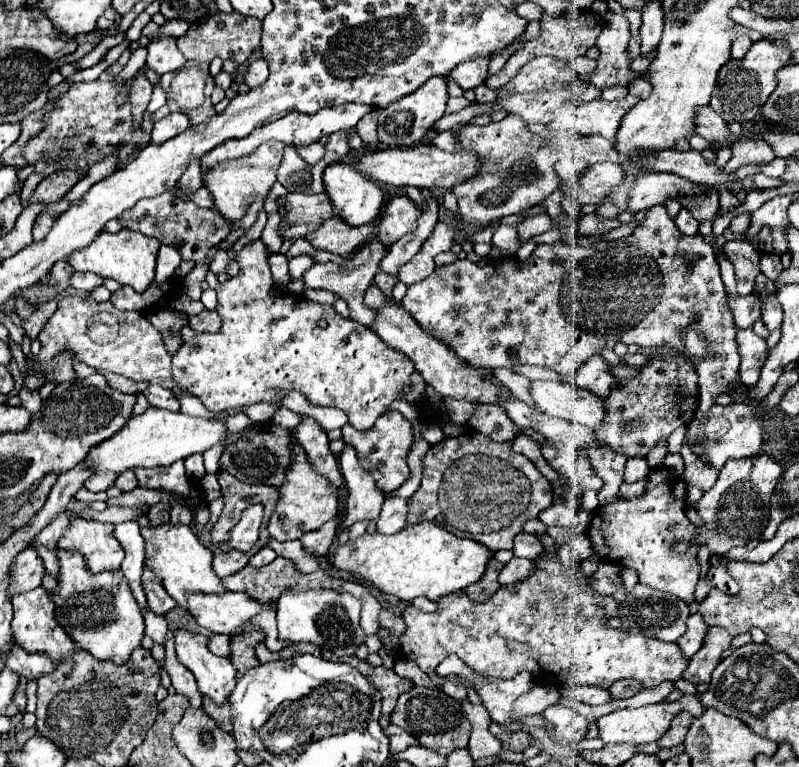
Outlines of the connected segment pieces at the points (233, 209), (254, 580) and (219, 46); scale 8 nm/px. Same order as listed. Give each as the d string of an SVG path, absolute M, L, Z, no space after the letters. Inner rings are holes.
M265 142L251 156L217 164L207 172L205 188L211 192L215 208L227 220L243 218L247 214L247 206L251 206L257 200L265 200L269 196L269 190L277 180L277 168L283 159L284 148L285 144L282 142Z
M277 556L271 564L253 568L245 566L241 572L223 578L225 588L247 592L257 600L277 600L285 590L309 590L309 588L335 588L337 580L327 576L323 570L313 574L301 574L293 568L293 562L287 558Z
M219 12L215 16L209 16L207 20L203 18L201 22L193 24L187 30L187 34L177 38L177 46L187 60L195 60L195 62L209 64L215 56L219 56L223 60L231 58L235 62L247 62L251 52L259 48L259 40L261 40L261 22L257 18L239 16L237 12L231 12L231 14Z

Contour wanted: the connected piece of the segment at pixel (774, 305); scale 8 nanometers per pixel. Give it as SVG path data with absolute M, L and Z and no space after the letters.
M775 294L763 298L763 314L761 314L761 320L763 320L763 324L765 324L765 328L767 328L769 332L781 328L783 310L781 310L781 304L779 304L779 300L775 298Z

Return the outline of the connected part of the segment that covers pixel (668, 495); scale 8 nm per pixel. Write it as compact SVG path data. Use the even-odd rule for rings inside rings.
M667 466L653 468L647 476L645 492L637 498L617 498L611 504L593 510L593 518L587 530L593 552L619 568L633 568L639 576L639 584L653 590L671 592L683 602L695 602L695 586L701 574L697 560L699 546L693 544L685 554L675 550L675 542L695 540L695 526L685 516L687 484L673 474Z

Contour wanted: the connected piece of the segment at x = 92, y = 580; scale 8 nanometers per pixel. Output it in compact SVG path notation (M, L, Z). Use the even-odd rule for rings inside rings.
M59 550L59 562L59 586L53 592L57 622L81 648L87 648L97 660L125 664L131 652L141 646L145 626L137 600L133 598L123 572L93 574L85 568L81 554L65 550Z

